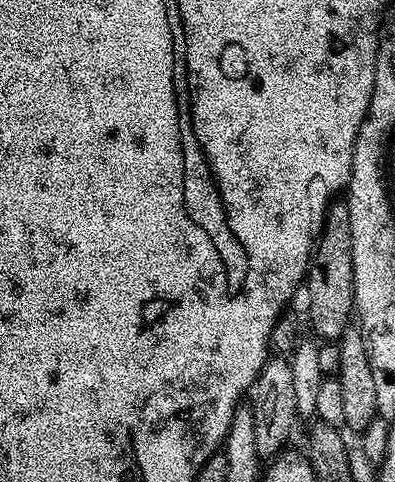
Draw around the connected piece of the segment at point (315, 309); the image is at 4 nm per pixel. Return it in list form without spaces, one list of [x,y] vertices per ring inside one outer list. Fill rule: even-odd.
[[[344,200],[337,201],[325,213],[325,226],[320,226],[315,237],[313,255],[309,263],[307,274],[307,289],[309,285],[309,321],[318,333],[318,338],[326,342],[336,342],[343,335],[343,331],[350,324],[355,313],[353,304],[353,256],[351,255],[351,219],[349,206]]]

